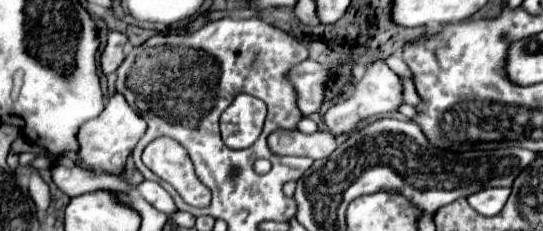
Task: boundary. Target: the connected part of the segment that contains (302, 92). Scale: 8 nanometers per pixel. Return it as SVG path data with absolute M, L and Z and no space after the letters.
M304 60L302 64L296 64L286 78L292 82L294 90L296 90L296 104L298 110L302 112L302 116L310 116L312 112L316 112L324 100L324 84L328 80L332 80L332 72L330 68L312 62L312 60Z

